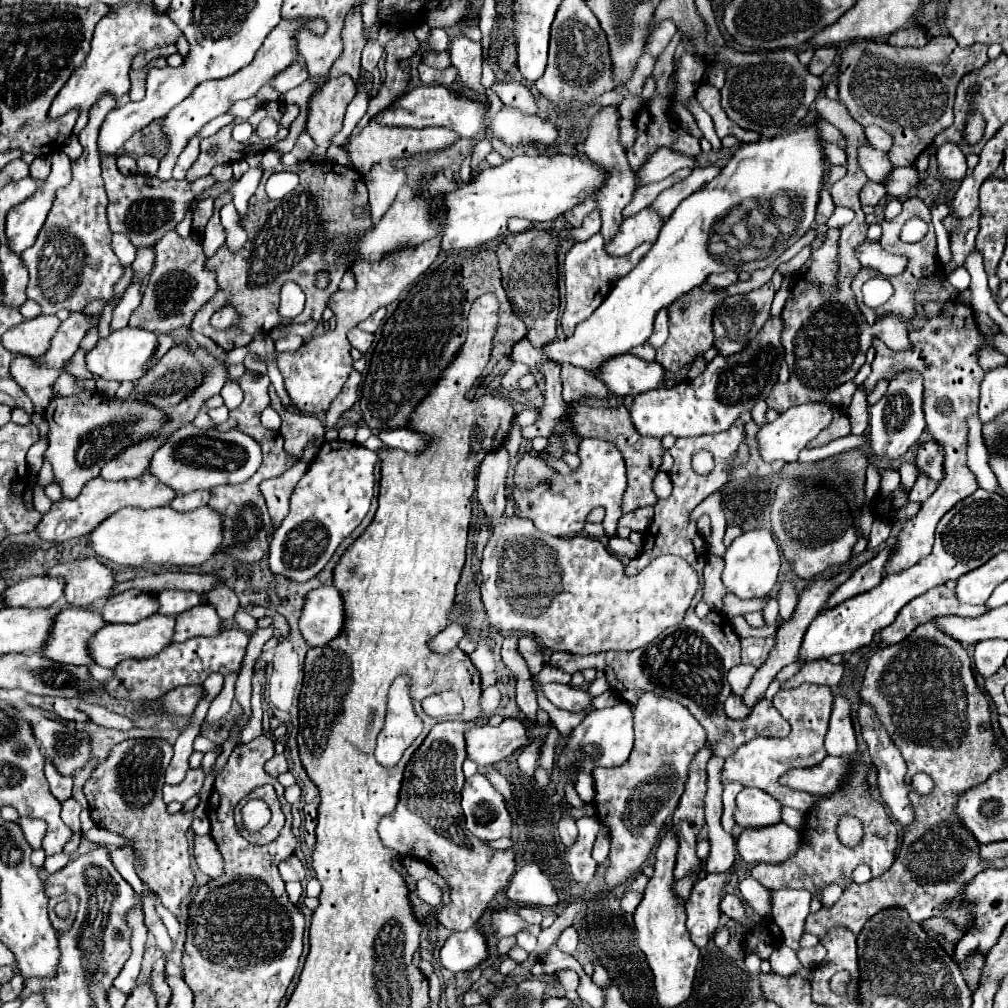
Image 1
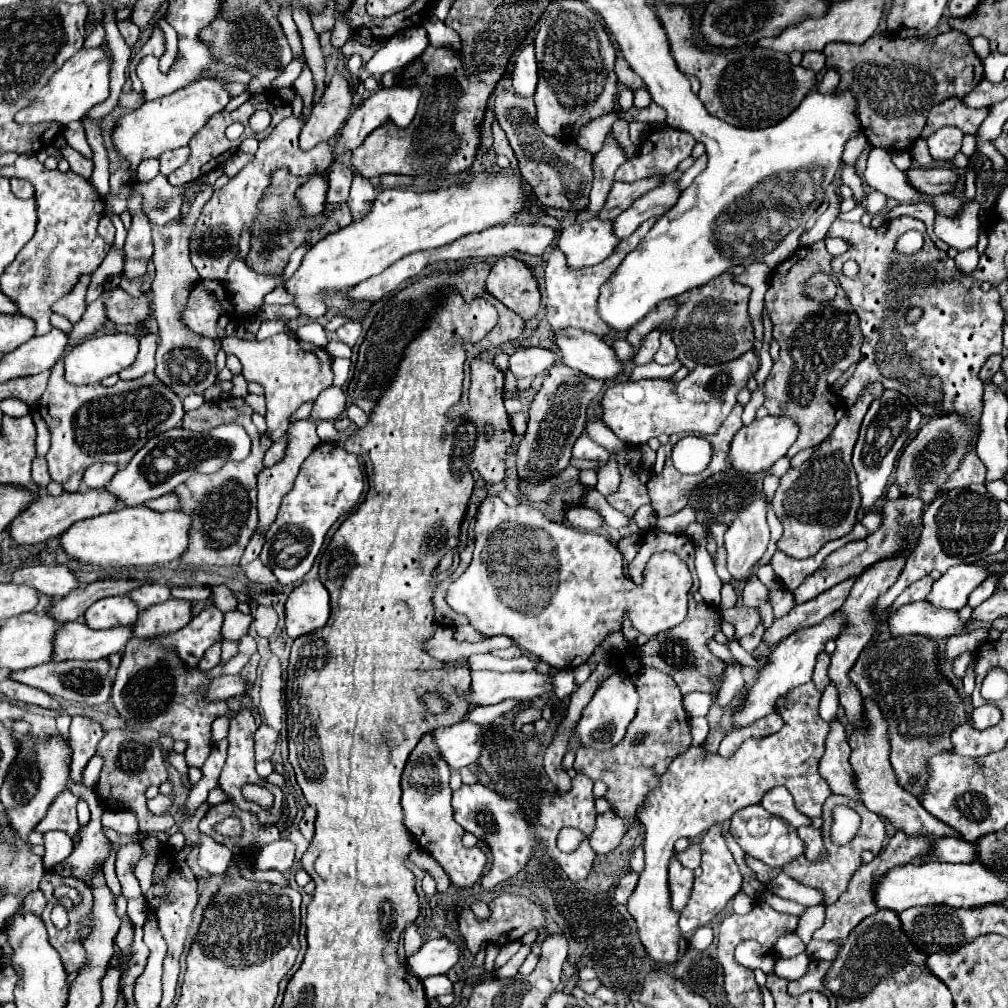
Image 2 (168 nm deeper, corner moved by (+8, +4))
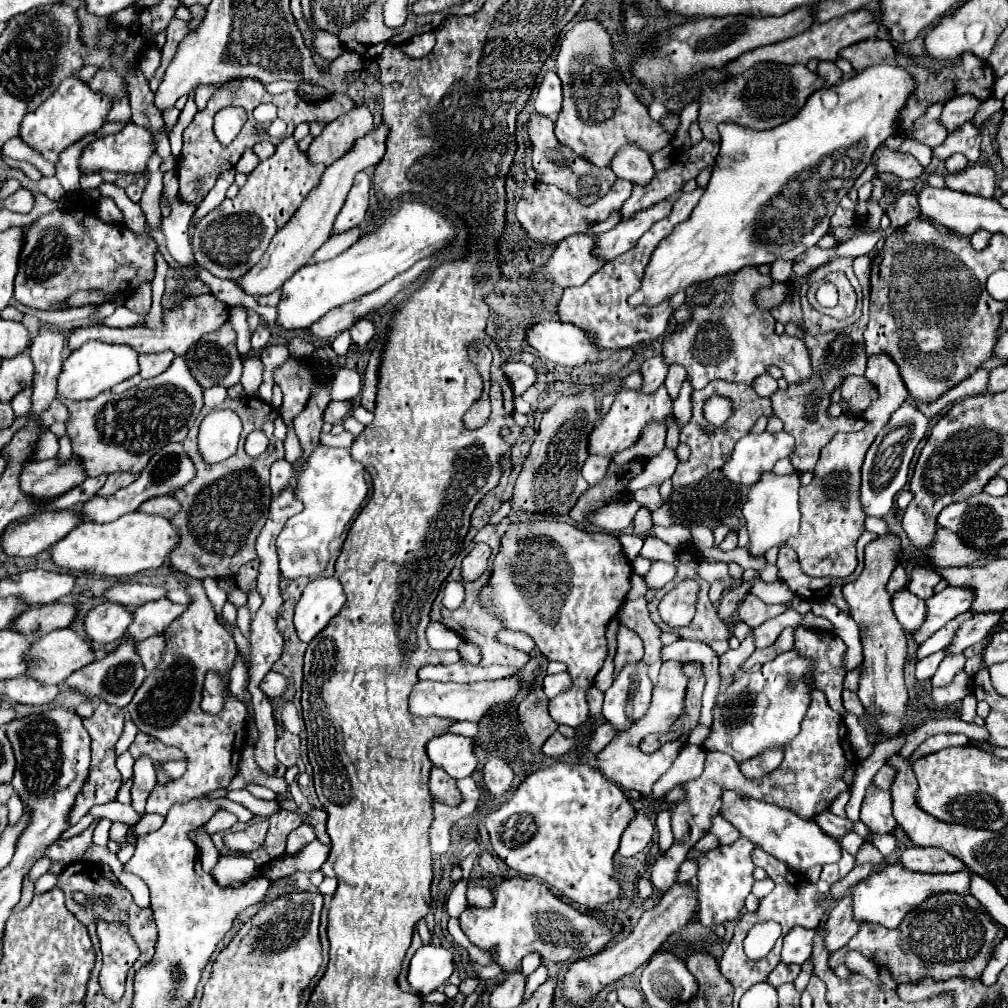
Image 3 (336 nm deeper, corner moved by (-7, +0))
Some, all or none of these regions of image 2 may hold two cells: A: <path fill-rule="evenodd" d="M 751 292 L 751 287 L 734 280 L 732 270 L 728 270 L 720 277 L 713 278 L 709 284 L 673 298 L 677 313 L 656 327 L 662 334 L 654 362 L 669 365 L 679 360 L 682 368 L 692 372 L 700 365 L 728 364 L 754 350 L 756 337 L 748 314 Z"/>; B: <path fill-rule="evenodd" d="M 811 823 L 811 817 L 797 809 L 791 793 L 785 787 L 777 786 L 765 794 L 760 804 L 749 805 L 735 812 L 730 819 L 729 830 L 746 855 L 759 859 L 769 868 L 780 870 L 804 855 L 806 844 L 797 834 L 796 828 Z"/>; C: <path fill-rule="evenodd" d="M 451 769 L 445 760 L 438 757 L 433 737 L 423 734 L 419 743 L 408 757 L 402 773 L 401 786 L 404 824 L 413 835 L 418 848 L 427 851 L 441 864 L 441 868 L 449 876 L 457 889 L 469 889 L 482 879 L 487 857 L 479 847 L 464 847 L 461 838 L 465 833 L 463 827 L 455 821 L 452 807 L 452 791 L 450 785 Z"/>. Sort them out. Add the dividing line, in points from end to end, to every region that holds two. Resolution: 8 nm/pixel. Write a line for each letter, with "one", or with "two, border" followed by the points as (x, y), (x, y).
A: two, border (662, 332), (669, 332), (669, 338), (676, 351), (676, 359)
B: two, border (759, 804), (778, 816), (796, 827)
C: one

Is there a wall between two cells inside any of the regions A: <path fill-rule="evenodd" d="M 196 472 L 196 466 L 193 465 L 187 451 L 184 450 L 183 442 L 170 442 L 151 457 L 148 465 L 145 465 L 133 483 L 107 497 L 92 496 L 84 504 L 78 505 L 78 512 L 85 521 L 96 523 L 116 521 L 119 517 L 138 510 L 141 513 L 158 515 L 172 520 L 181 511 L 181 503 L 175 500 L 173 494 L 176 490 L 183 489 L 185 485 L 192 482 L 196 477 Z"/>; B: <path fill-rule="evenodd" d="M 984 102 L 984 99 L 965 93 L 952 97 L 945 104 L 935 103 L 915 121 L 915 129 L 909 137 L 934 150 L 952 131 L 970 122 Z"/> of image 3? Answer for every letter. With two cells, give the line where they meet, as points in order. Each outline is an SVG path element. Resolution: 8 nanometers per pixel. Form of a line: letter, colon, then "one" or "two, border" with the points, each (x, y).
A: two, border (172, 496), (153, 496), (145, 501), (139, 509)
B: two, border (943, 104), (939, 121), (950, 132)

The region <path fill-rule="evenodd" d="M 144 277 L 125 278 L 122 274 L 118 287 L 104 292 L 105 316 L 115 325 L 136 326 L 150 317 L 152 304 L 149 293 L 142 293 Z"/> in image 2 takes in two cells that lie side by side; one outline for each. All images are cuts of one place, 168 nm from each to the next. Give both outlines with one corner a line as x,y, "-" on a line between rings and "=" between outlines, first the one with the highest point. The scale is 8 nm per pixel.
122,274
118,287
126,291
131,297
137,298
142,295
141,287
144,281
144,277
136,279
125,278
125,274
=
119,287
104,292
105,316
115,325
136,326
150,317
152,304
149,293
134,298

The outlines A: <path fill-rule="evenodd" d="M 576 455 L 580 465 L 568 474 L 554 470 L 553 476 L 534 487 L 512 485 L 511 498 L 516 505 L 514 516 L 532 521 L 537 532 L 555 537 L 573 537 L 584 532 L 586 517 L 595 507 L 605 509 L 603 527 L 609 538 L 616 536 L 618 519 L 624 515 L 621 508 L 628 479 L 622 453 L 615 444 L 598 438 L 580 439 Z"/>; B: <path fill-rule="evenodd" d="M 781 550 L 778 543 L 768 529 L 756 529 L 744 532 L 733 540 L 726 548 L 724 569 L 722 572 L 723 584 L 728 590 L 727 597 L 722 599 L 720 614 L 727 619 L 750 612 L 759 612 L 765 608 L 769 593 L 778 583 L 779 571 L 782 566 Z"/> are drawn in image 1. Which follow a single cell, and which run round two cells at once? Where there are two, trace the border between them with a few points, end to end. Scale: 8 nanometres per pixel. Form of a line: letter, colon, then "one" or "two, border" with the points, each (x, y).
A: one
B: two, border (729, 596), (735, 596), (739, 599), (766, 599)

